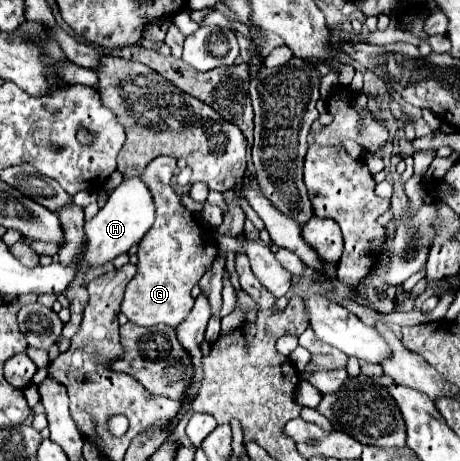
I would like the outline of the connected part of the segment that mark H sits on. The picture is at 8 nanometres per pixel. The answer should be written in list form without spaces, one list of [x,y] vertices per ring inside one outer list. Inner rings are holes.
[[[129,176],[125,178],[107,198],[105,206],[93,216],[91,220],[84,223],[85,252],[83,252],[83,262],[89,262],[89,266],[99,266],[105,262],[111,262],[115,256],[127,252],[133,244],[141,242],[145,232],[153,226],[155,220],[155,204],[151,190],[143,182],[141,176]]]

